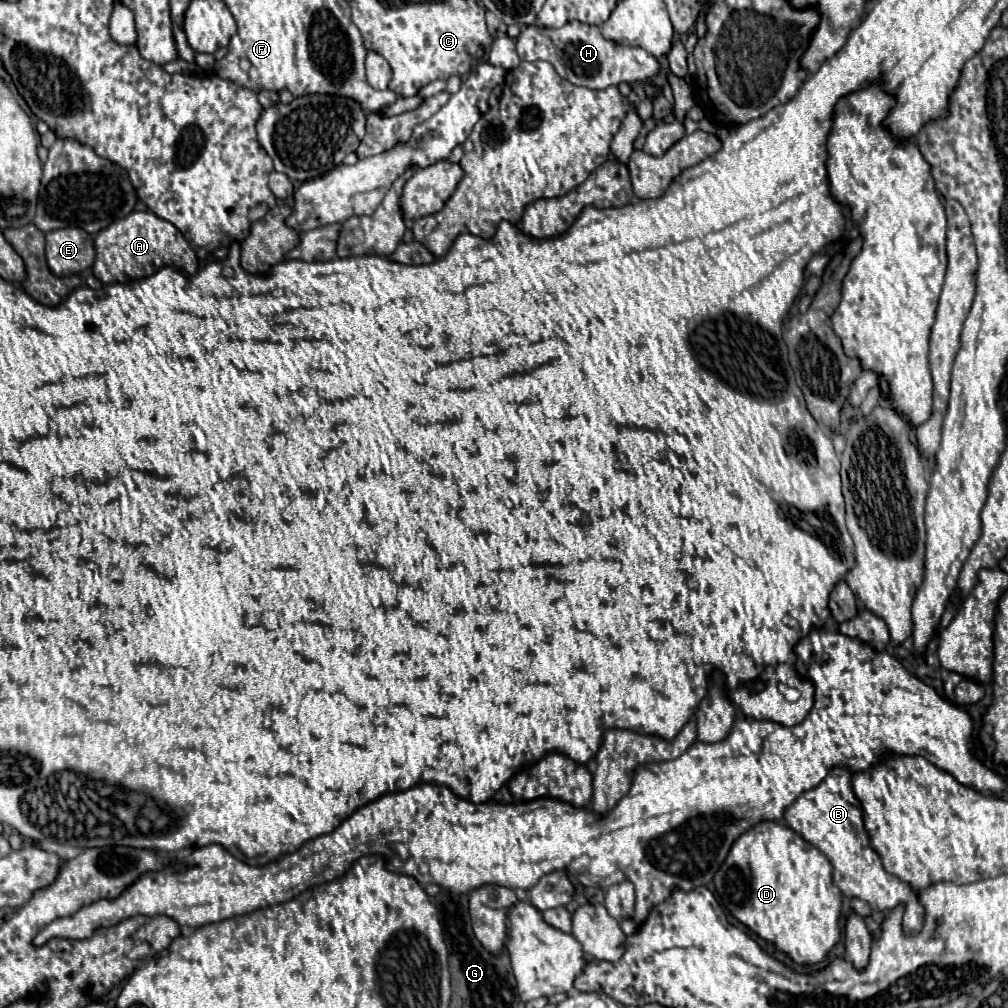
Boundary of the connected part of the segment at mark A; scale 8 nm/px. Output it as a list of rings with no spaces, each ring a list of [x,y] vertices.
[[[131,212],[129,216],[113,222],[105,230],[101,230],[95,238],[95,264],[93,274],[103,284],[117,284],[117,282],[133,282],[143,280],[165,266],[173,266],[187,274],[197,272],[197,256],[183,234],[167,220],[155,216],[153,212]]]

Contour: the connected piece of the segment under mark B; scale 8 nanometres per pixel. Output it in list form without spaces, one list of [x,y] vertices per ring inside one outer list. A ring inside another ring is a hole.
[[[834,767],[827,778],[817,788],[803,792],[789,808],[785,808],[783,822],[801,834],[809,844],[817,846],[833,864],[833,882],[849,898],[861,898],[871,904],[873,910],[891,910],[897,902],[905,902],[903,926],[907,934],[921,930],[923,910],[917,902],[913,888],[899,878],[885,872],[879,854],[869,846],[867,832],[863,828],[863,812],[851,788],[851,772],[845,768]]]

